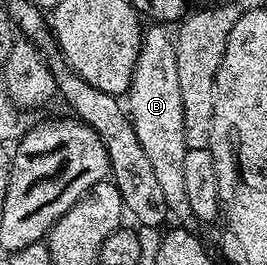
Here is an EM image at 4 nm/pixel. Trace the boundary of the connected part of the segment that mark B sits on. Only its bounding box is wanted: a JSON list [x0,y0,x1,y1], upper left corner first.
[126,25,194,225]

